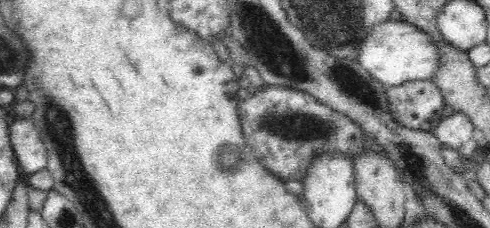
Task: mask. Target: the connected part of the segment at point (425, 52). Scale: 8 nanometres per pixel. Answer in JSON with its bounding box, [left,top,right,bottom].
[357,19,438,87]

